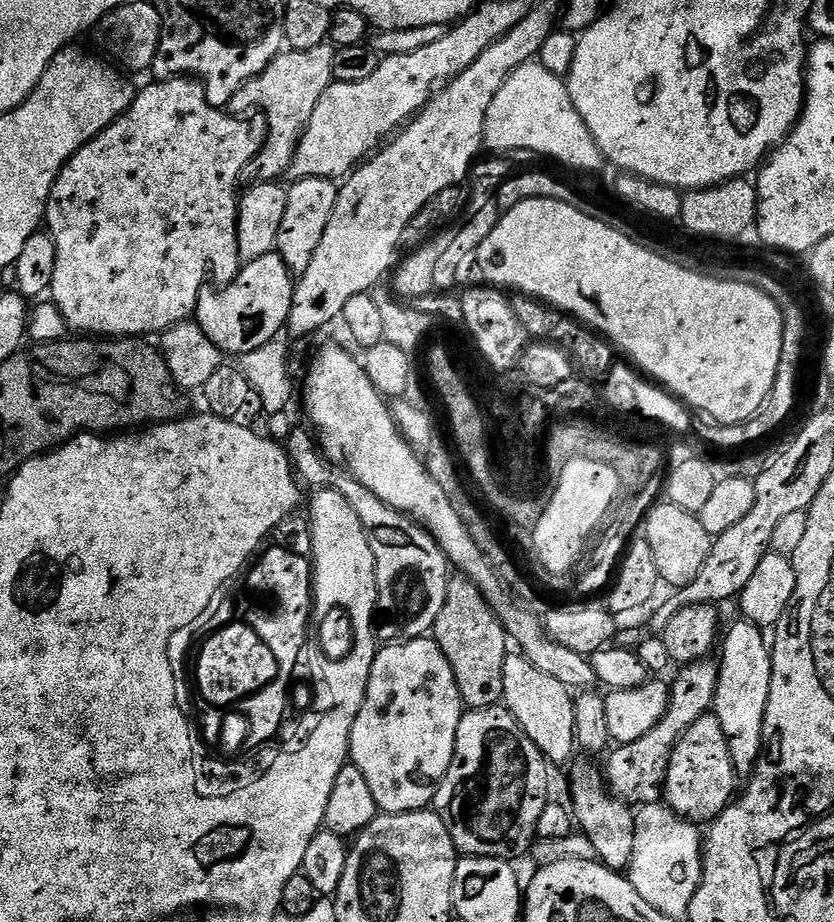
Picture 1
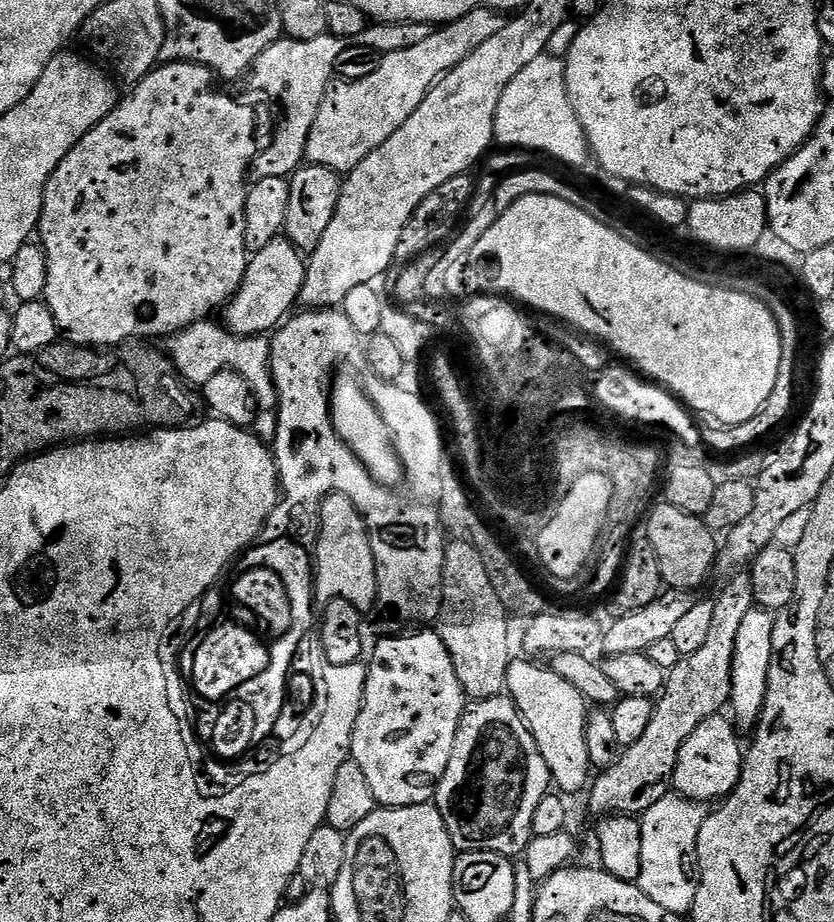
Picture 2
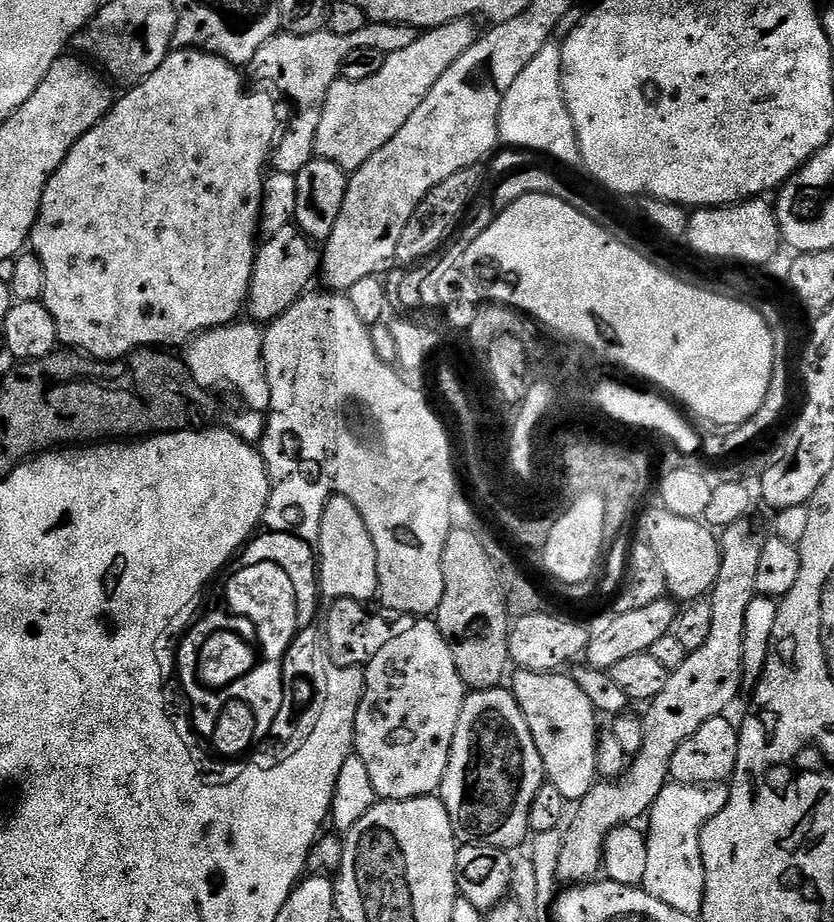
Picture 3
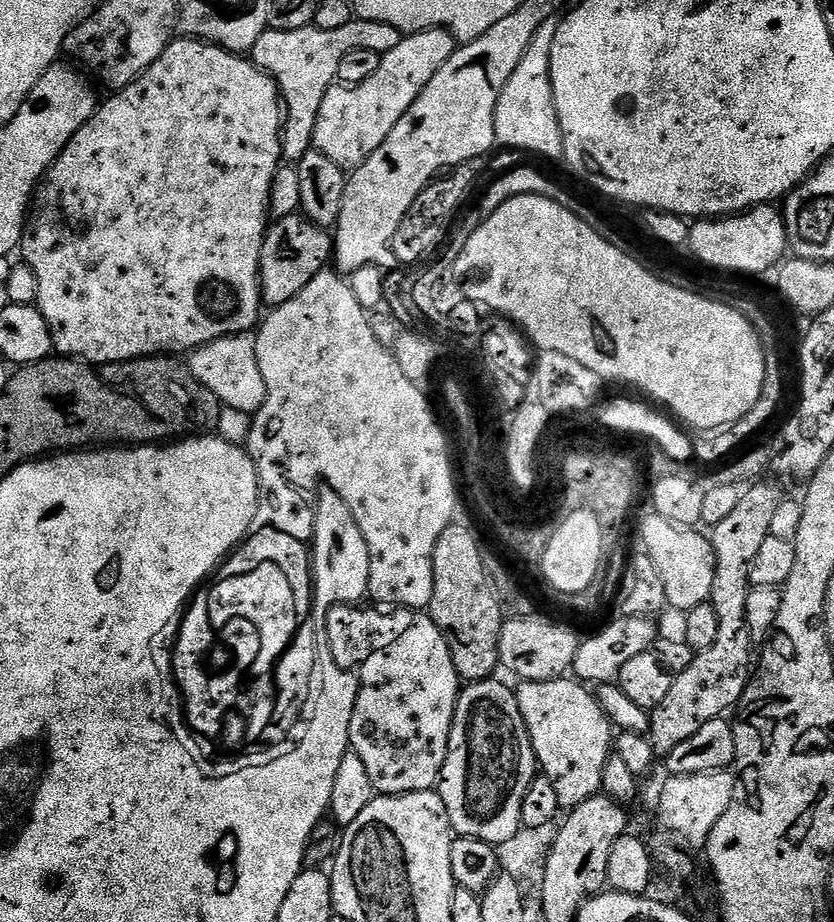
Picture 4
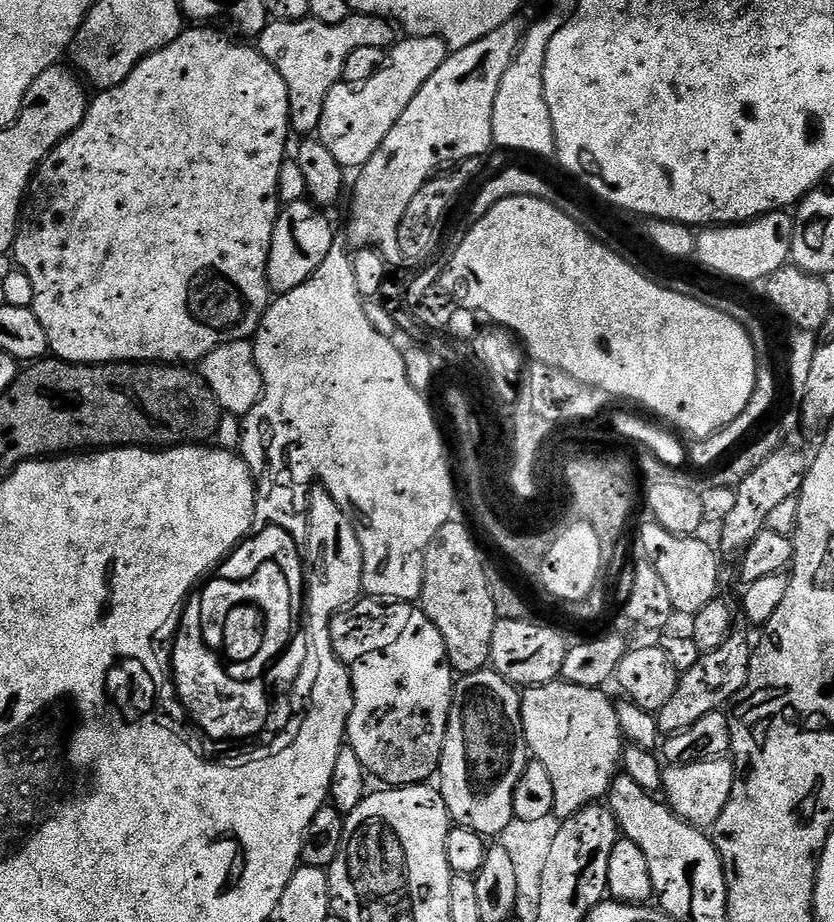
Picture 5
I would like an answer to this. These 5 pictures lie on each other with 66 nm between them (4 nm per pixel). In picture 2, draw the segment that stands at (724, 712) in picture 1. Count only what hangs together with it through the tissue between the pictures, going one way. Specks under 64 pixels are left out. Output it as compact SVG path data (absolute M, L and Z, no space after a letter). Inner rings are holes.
M754 606L750 610L750 614L746 614L745 620L742 621L738 629L737 641L734 642L730 712L735 723L741 729L755 729L762 714L762 706L766 702L775 625L776 616L773 613L769 612L767 608Z

